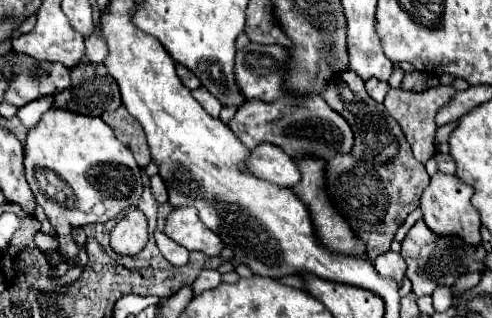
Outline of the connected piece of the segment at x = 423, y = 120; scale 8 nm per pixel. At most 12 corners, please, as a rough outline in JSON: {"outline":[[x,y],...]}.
{"outline":[[446,85],[390,89],[386,111],[420,163],[434,155],[436,111],[454,97]]}

